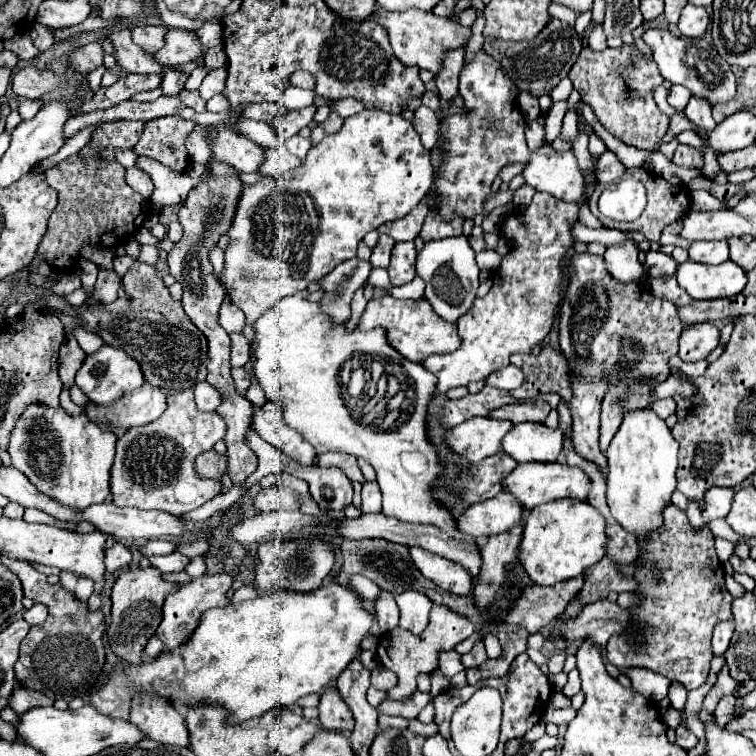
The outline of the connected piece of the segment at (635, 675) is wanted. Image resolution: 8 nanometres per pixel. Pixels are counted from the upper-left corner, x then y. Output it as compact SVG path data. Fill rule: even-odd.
M627 669L625 675L631 679L631 687L637 693L645 695L645 699L649 699L651 703L659 703L669 693L669 679L649 669Z

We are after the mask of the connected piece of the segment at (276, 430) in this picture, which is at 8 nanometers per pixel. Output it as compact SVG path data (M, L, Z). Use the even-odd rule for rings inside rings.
M267 401L253 417L253 427L259 433L261 439L271 443L273 447L281 449L287 457L301 465L311 465L315 451L305 443L301 433L293 431L285 421L281 413L281 405Z

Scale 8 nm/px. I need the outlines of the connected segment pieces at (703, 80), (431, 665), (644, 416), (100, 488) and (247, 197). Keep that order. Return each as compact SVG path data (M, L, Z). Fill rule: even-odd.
M655 27L655 29L647 29L643 33L643 41L651 49L653 61L657 65L657 69L661 71L661 77L665 81L669 81L671 85L683 85L693 95L705 97L713 105L727 103L729 99L733 99L735 87L737 87L735 73L729 67L729 63L725 63L725 59L721 59L721 55L717 55L717 49L713 45L709 45L703 37L685 39L685 37L673 35L669 29Z
M433 605L433 611L429 613L429 625L425 627L425 631L421 635L413 635L401 627L395 627L393 631L385 633L381 639L379 639L379 645L377 645L377 657L379 661L391 669L393 673L397 673L399 677L399 683L397 687L393 687L387 697L389 699L407 699L409 695L413 695L417 691L417 675L421 673L431 673L437 669L437 661L435 661L435 655L441 653L441 651L451 651L455 649L457 643L465 641L467 637L471 637L475 631L473 623L457 613L453 613L451 609L447 607L441 607L441 605Z
M653 409L631 411L623 417L623 423L613 437L609 449L605 451L609 467L607 467L607 505L611 515L619 521L619 525L633 533L637 539L649 539L651 531L661 527L663 523L663 509L671 503L671 495L675 491L675 471L677 471L677 449L679 445L673 443L673 435L663 419L655 415Z
M29 405L11 433L9 455L13 467L25 473L39 491L45 491L45 495L61 501L63 505L83 509L91 503L103 503L109 495L115 441L117 437L113 431L101 431L85 413L69 417L65 409ZM47 449L53 449L57 457L53 459Z
M363 109L347 117L341 131L313 145L297 169L275 177L263 177L241 189L241 199L237 201L237 211L227 233L229 245L225 249L225 265L219 273L225 297L245 313L251 325L283 297L303 291L311 281L321 279L339 263L355 257L357 245L365 233L377 229L381 223L405 217L427 195L429 185L433 185L433 175L431 153L421 147L407 119L377 109Z

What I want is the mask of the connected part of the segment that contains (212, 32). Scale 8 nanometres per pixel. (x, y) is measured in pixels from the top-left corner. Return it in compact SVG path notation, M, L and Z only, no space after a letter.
M205 21L203 27L195 29L195 35L197 35L203 51L209 47L215 47L221 43L221 23L219 21Z

